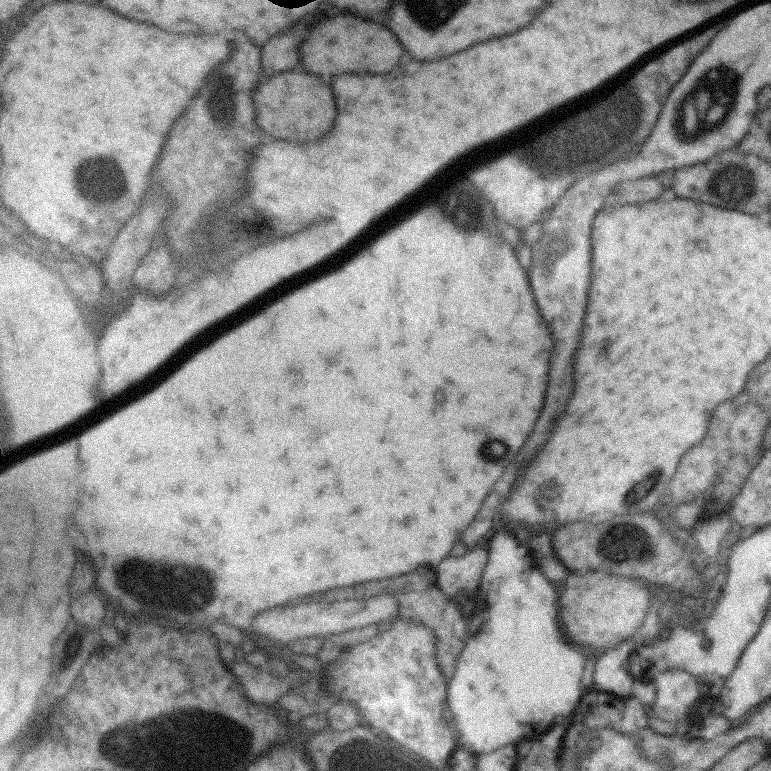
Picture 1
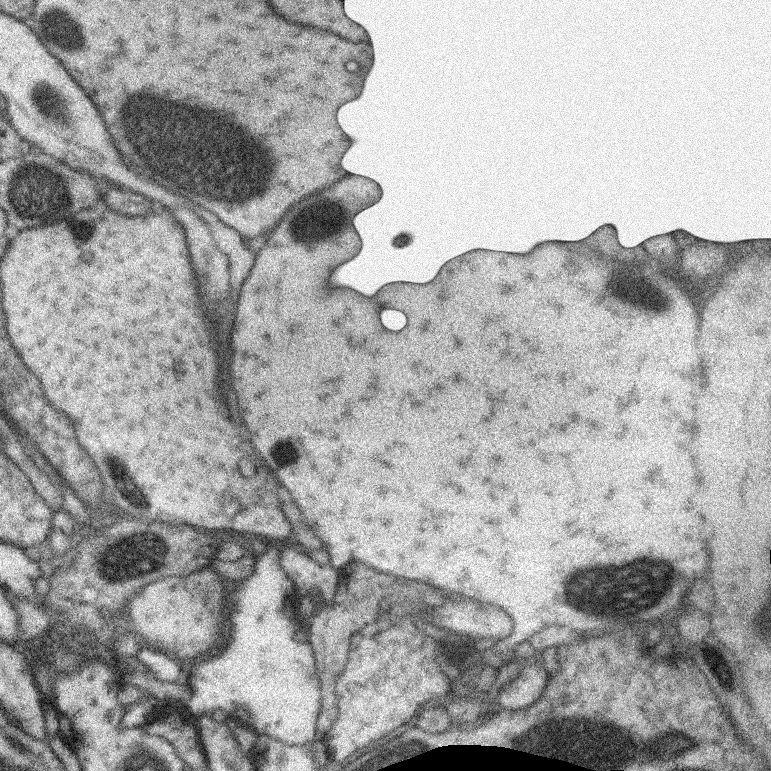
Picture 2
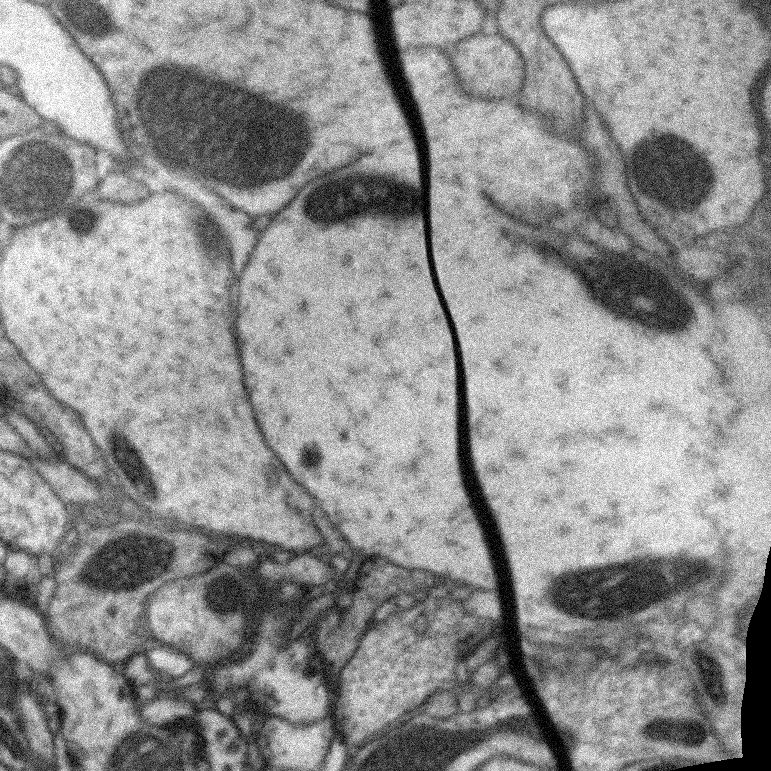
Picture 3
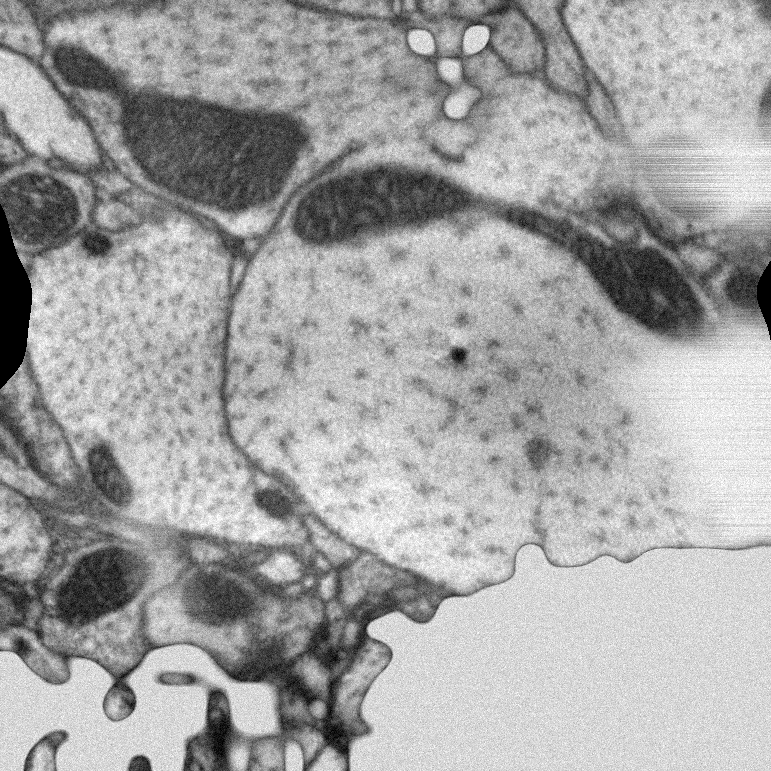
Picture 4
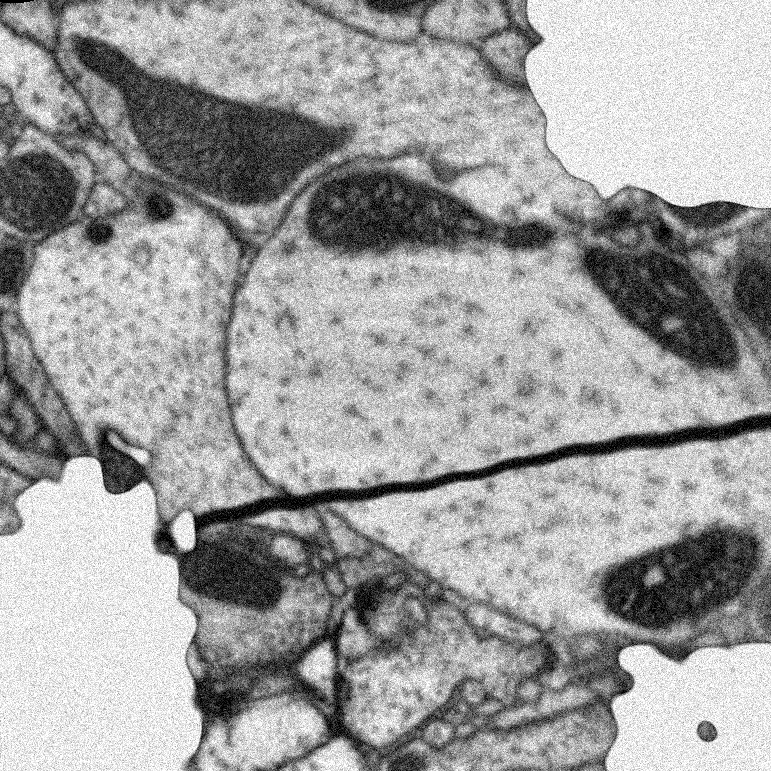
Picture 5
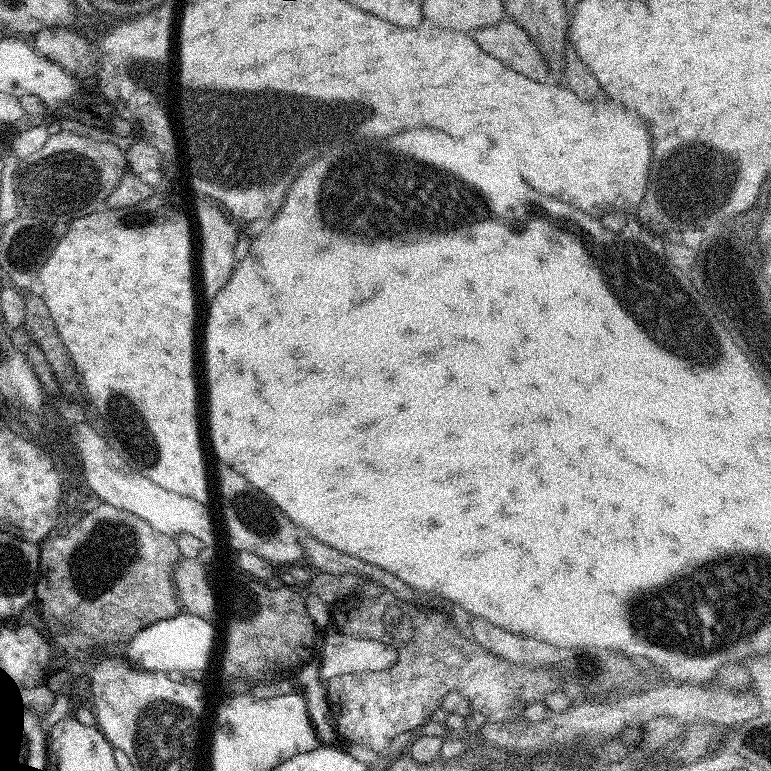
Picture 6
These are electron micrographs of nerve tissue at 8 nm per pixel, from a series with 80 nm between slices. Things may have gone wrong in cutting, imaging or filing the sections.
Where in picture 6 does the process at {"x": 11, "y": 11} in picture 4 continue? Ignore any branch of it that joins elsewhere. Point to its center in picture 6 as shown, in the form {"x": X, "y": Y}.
{"x": 66, "y": 46}

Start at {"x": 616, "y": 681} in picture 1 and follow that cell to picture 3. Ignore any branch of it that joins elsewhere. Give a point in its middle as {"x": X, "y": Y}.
{"x": 165, "y": 660}

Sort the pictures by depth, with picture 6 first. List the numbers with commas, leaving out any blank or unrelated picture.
6, 5, 4, 3, 2, 1

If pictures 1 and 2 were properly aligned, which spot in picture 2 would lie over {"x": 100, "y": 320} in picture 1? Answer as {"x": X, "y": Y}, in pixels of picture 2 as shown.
{"x": 685, "y": 304}

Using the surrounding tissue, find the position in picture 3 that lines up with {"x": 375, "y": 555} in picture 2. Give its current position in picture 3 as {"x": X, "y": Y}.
{"x": 391, "y": 553}

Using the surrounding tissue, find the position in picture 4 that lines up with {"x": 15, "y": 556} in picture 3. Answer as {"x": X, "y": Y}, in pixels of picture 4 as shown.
{"x": 4, "y": 578}

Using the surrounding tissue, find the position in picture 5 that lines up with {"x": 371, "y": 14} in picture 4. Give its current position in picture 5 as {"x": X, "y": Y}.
{"x": 368, "y": 34}

